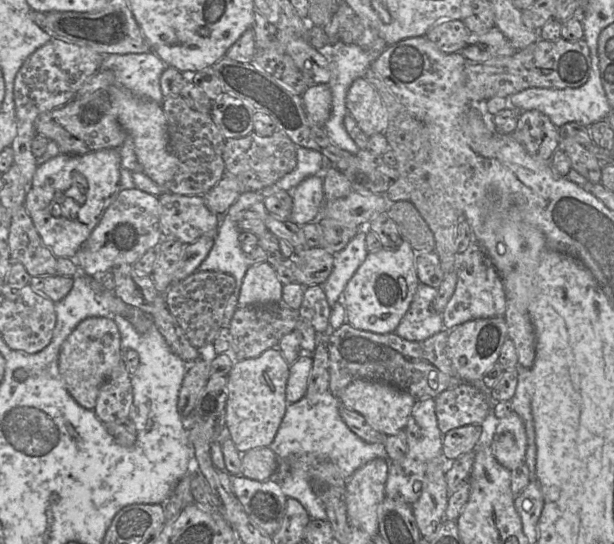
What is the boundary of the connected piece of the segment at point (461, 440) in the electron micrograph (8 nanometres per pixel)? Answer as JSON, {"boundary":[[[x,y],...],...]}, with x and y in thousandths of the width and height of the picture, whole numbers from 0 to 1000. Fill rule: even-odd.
{"boundary":[[[767,779],[733,790],[721,801],[721,836],[731,847],[775,829],[777,816],[785,800],[782,779]]]}

